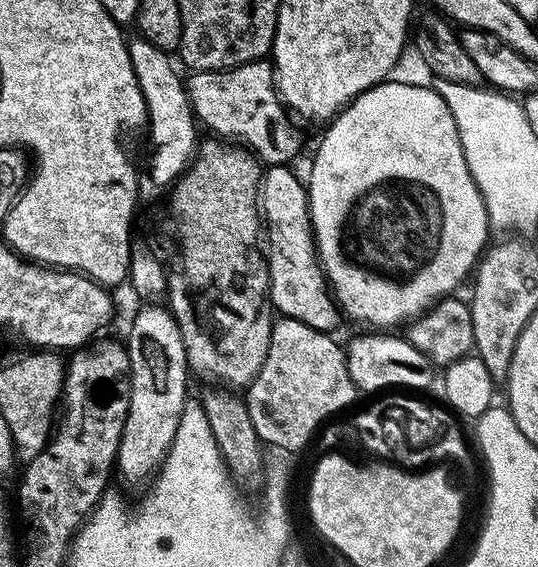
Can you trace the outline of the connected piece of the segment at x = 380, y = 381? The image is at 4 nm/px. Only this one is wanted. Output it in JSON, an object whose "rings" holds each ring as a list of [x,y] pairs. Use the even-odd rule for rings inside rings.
{"rings":[[[369,334],[373,336],[357,336],[344,349],[347,370],[355,386],[362,392],[382,390],[417,390],[425,388],[433,380],[434,365],[415,346],[411,346],[408,338],[401,334]]]}

